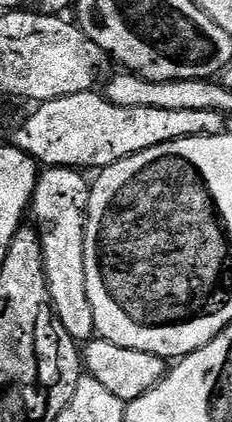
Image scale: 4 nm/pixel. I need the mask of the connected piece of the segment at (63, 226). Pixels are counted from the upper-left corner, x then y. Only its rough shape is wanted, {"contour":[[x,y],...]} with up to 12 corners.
{"contour":[[48,167],[30,214],[58,326],[97,332],[85,289],[91,183]]}

